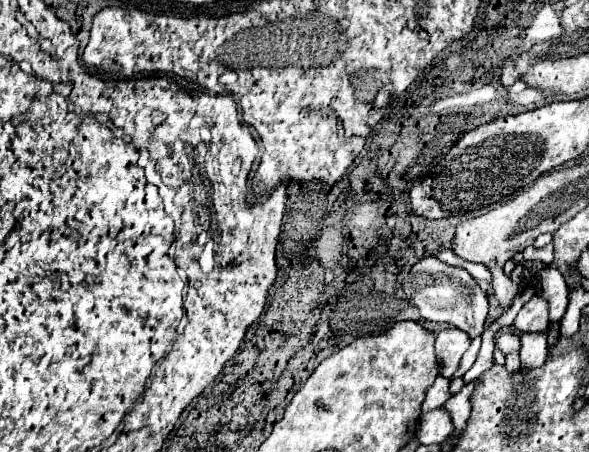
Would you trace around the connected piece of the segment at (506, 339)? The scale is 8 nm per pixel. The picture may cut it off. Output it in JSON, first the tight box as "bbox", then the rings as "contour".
{"bbox":[496,334,522,356],"contour":[[[502,334],[498,340],[496,340],[496,348],[506,356],[506,354],[512,354],[512,352],[516,352],[516,354],[520,354],[520,350],[522,350],[522,344],[520,344],[520,338],[516,336],[516,334]]]}

